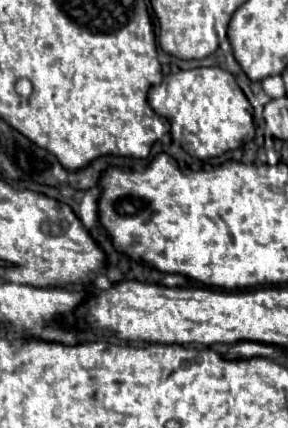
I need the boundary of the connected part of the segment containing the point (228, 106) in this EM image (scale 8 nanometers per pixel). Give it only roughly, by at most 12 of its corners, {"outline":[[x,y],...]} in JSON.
{"outline":[[232,73],[166,75],[148,103],[197,159],[254,137]]}

